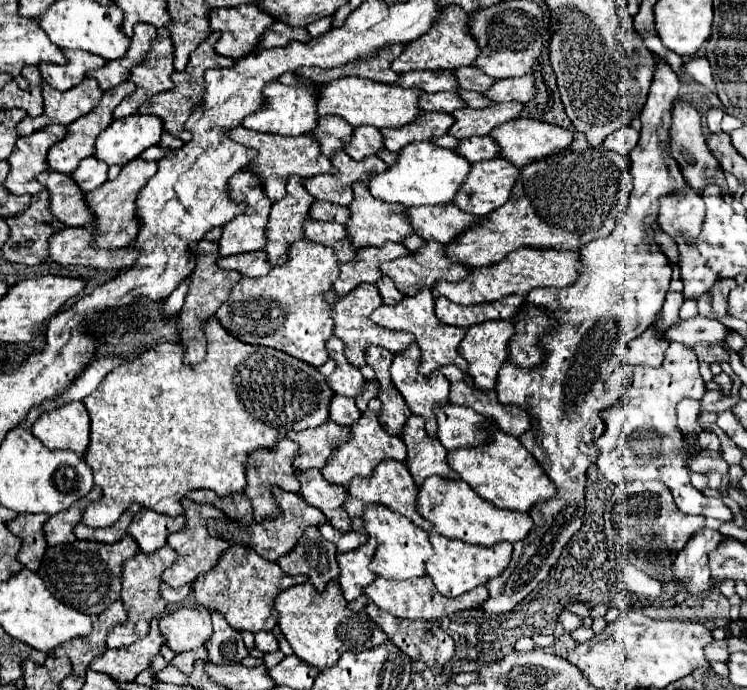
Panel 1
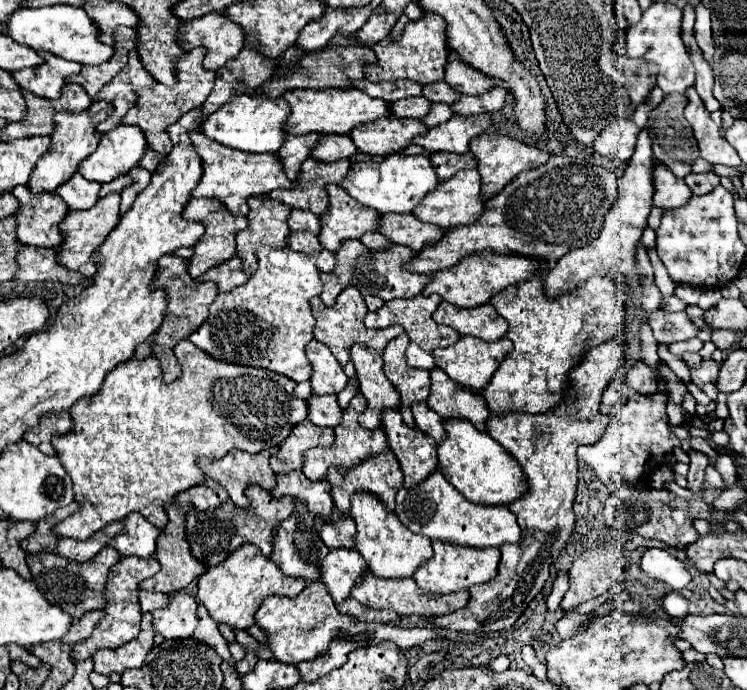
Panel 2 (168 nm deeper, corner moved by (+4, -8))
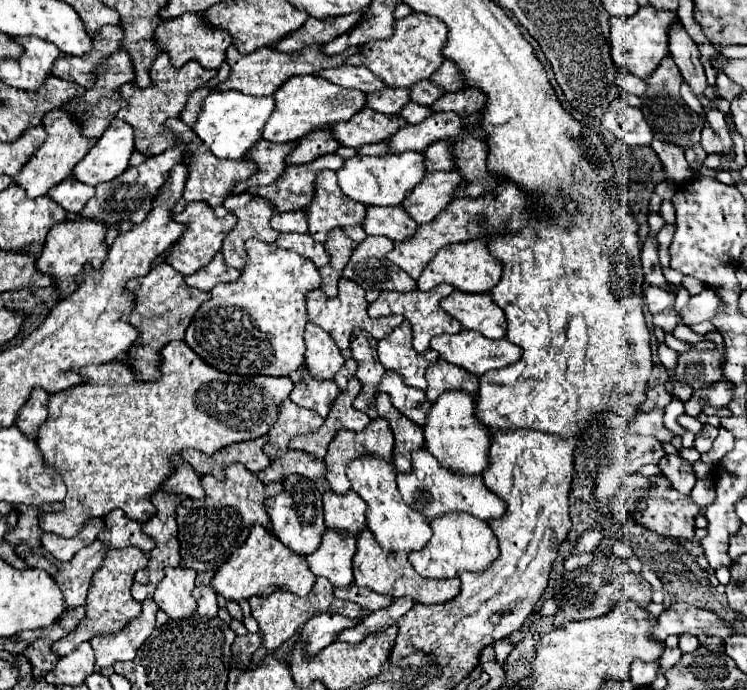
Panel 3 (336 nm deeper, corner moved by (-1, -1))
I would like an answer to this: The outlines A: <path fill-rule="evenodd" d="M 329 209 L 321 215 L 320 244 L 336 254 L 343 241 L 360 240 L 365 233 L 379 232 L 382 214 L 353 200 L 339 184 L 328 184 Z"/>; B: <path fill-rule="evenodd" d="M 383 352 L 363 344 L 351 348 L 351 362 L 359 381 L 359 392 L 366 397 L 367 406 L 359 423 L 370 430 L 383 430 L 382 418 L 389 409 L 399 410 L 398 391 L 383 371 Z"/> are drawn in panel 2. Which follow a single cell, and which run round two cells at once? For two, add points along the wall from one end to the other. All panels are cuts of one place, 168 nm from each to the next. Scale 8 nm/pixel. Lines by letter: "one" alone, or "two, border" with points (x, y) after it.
A: one
B: one

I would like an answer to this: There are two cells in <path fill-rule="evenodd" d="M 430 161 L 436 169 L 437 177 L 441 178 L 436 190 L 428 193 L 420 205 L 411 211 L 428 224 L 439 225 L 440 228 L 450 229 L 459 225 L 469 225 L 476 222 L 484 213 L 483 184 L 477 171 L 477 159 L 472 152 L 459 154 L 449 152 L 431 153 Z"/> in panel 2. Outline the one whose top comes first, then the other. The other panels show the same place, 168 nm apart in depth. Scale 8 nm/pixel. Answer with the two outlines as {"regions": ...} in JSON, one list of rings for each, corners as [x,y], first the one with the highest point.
{"regions":[[[[437,152],[431,153],[429,158],[436,169],[437,177],[441,180],[450,179],[461,170],[477,168],[477,159],[472,152],[464,154]]],[[[465,169],[455,173],[452,178],[441,180],[436,190],[428,193],[420,205],[411,211],[428,224],[439,225],[440,228],[450,229],[459,225],[469,225],[476,222],[484,213],[483,184],[481,175],[475,169]]]]}

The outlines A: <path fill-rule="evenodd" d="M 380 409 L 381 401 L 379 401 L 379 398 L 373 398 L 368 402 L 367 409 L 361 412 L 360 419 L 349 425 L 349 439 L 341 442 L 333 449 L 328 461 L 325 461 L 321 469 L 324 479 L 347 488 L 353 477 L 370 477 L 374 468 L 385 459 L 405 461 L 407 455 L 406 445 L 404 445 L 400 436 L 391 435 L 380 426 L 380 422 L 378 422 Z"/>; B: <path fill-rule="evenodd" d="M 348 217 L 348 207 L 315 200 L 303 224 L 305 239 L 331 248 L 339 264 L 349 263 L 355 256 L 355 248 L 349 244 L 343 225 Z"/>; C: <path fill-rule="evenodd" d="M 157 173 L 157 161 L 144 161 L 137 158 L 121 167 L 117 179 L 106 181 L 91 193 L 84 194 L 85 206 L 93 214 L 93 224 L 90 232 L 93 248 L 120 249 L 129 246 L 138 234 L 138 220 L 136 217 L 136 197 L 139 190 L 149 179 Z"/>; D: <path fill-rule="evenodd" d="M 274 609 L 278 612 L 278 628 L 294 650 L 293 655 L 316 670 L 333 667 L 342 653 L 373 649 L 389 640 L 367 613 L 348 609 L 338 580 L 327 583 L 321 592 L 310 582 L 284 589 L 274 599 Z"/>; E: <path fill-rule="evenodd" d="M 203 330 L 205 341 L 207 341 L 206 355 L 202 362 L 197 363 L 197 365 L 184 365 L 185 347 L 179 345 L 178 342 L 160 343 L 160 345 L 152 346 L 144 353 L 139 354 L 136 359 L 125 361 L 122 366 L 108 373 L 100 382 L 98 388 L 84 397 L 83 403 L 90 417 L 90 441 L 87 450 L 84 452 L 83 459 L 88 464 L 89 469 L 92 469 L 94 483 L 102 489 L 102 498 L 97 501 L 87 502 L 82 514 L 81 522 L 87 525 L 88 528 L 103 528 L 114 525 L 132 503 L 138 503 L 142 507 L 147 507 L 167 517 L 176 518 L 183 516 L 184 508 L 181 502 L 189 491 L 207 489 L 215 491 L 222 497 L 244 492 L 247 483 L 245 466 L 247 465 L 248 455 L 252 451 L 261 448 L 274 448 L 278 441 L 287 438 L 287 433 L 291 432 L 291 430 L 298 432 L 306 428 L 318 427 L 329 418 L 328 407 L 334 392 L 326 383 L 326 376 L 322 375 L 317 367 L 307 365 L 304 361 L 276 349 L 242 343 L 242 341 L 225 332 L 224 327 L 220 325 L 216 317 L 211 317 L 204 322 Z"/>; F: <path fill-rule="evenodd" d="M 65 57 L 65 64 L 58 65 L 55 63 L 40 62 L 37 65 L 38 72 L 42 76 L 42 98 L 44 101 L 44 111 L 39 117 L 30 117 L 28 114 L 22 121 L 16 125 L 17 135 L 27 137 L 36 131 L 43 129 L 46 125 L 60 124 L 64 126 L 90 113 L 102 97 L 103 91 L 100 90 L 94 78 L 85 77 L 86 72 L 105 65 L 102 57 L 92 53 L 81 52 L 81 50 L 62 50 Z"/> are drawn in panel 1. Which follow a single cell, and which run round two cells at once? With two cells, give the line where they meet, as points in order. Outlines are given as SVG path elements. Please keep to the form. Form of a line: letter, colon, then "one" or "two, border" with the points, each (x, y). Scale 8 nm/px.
A: one
B: two, border (308, 218), (335, 221), (342, 224)
C: one
D: one
E: one
F: two, border (85, 77), (66, 90), (58, 90), (47, 82), (43, 82)

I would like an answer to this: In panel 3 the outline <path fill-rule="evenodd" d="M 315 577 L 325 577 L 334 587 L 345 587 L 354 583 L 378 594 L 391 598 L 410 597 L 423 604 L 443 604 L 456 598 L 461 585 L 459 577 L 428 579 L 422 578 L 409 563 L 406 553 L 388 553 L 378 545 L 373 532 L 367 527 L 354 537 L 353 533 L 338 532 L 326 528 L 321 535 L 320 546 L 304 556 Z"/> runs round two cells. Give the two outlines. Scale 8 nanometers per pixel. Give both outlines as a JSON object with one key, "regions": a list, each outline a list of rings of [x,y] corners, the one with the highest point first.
{"regions":[[[[367,527],[356,536],[356,552],[353,557],[353,583],[378,594],[386,594],[391,598],[410,597],[423,604],[443,604],[456,598],[461,585],[459,577],[428,579],[422,578],[409,563],[406,553],[388,553],[378,545],[373,532]]],[[[326,528],[320,546],[304,558],[315,577],[327,578],[334,587],[345,587],[354,580],[352,561],[356,550],[353,533]]]]}

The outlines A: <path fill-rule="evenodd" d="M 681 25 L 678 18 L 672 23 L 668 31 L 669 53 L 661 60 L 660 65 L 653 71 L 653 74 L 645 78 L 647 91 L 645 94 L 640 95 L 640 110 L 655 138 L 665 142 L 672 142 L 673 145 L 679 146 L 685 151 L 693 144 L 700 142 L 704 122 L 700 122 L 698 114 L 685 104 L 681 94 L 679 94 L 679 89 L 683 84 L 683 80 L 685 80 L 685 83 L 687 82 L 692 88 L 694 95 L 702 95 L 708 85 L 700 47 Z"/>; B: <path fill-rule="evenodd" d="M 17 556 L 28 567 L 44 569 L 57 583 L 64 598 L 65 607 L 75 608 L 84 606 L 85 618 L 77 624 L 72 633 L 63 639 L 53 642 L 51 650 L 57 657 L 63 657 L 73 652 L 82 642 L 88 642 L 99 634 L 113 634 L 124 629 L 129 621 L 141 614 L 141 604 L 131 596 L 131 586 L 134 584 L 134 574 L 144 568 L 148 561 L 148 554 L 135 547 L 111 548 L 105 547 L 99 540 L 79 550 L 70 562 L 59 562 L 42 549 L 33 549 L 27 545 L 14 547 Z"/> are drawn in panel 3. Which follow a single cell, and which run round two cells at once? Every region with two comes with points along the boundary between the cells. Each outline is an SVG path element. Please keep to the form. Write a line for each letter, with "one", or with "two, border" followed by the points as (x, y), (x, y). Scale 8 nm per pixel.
A: two, border (669, 53), (676, 66), (684, 79)
B: two, border (107, 547), (100, 565), (91, 576), (84, 607)

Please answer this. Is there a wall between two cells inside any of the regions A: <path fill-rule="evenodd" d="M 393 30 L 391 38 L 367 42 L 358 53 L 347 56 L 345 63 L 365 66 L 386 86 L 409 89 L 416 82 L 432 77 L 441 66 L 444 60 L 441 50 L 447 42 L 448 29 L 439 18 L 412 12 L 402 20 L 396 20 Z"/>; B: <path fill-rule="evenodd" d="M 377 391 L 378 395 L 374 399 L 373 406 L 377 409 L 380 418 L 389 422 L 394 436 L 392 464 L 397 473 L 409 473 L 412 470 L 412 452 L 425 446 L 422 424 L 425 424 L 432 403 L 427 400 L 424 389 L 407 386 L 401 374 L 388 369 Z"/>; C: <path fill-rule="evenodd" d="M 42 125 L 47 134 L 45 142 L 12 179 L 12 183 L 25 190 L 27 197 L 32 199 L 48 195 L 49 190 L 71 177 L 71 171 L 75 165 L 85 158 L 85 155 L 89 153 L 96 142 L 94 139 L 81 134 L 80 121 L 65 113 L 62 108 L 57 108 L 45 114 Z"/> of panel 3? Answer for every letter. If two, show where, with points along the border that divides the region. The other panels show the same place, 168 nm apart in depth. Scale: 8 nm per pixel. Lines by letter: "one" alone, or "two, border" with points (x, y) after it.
A: one
B: two, border (378, 393), (380, 391), (385, 392), (390, 401), (402, 413), (421, 425)
C: one

